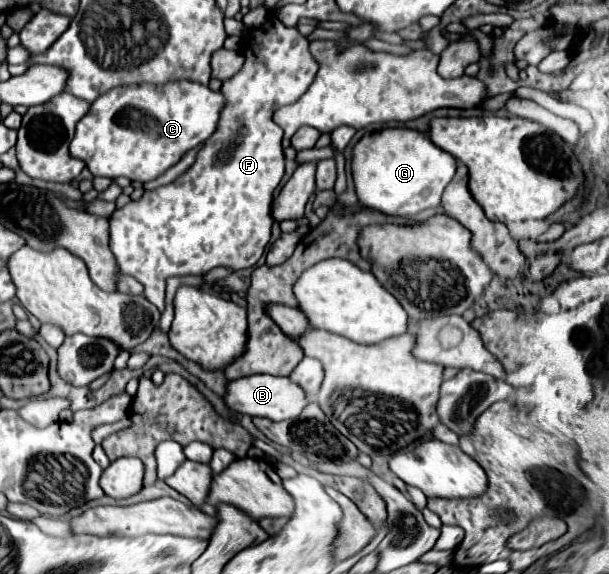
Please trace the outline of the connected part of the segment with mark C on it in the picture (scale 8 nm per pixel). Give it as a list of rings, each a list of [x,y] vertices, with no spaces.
[[[170,81],[166,85],[130,85],[118,87],[100,95],[90,111],[78,121],[76,135],[70,143],[70,153],[86,163],[94,177],[128,177],[130,181],[152,181],[180,161],[184,153],[202,145],[216,129],[224,107],[222,93],[210,91],[194,81]]]

